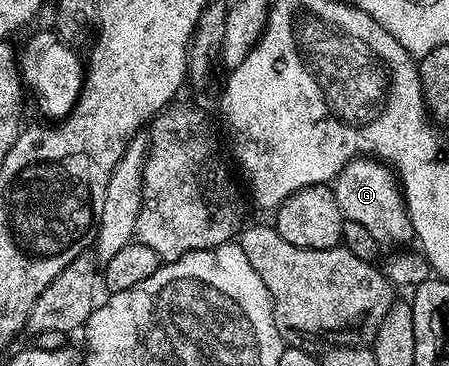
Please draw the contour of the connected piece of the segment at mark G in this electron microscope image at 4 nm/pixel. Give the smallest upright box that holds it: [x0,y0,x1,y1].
[331,157,414,247]

